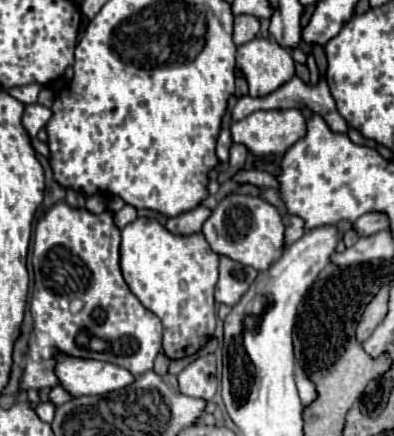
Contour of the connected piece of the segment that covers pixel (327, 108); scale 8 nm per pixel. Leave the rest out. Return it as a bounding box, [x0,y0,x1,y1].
[232,76,348,134]

